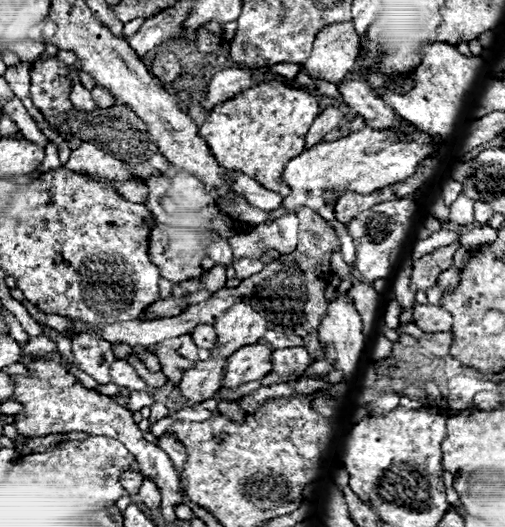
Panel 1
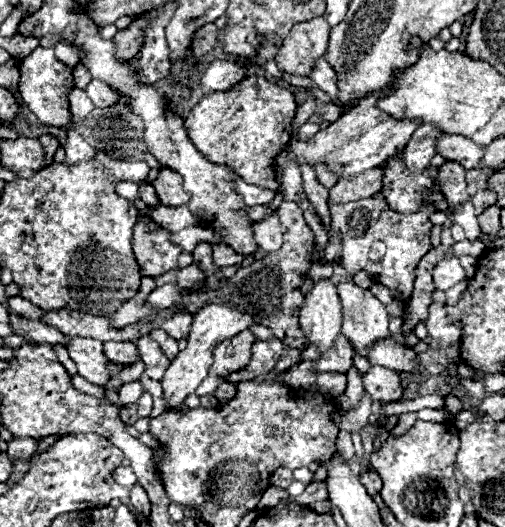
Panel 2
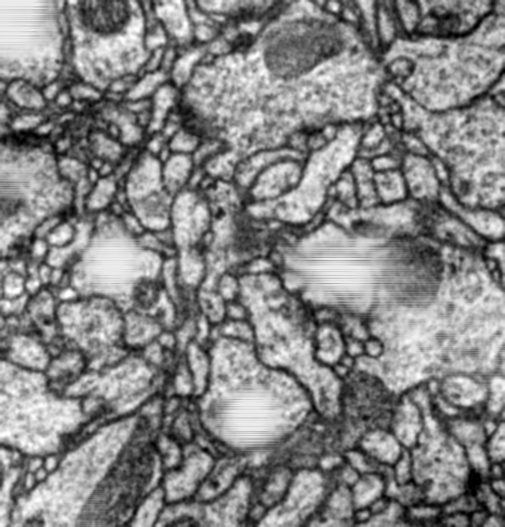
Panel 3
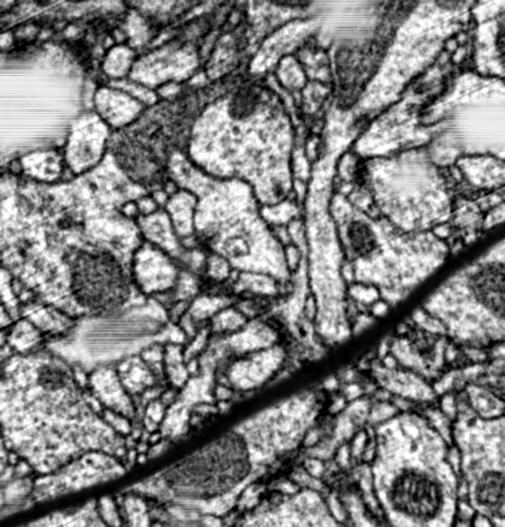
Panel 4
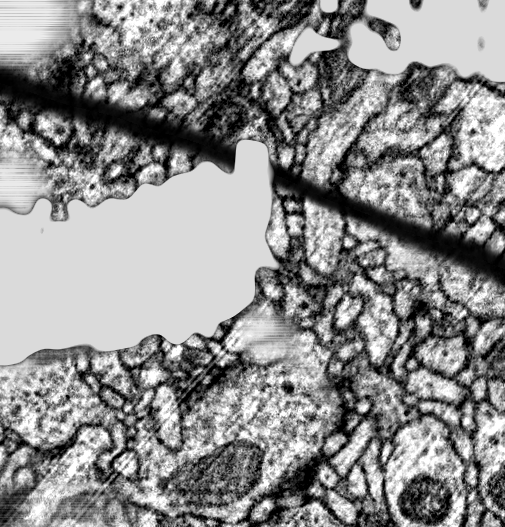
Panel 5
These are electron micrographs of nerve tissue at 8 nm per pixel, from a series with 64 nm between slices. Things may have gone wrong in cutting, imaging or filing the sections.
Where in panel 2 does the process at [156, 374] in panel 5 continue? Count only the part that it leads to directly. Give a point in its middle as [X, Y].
[145, 405]

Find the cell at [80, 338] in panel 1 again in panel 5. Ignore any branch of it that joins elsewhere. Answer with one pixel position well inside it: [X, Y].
[105, 361]

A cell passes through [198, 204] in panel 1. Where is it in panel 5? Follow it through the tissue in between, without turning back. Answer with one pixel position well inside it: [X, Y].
[180, 163]

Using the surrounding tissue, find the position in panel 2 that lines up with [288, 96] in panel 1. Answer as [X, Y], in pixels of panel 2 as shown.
[269, 90]

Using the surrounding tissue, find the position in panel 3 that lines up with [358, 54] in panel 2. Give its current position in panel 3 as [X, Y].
[128, 462]

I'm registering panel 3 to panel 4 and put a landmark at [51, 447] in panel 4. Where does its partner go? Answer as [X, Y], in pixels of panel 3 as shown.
[478, 116]

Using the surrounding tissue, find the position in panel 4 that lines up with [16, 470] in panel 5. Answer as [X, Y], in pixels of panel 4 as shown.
[23, 495]

